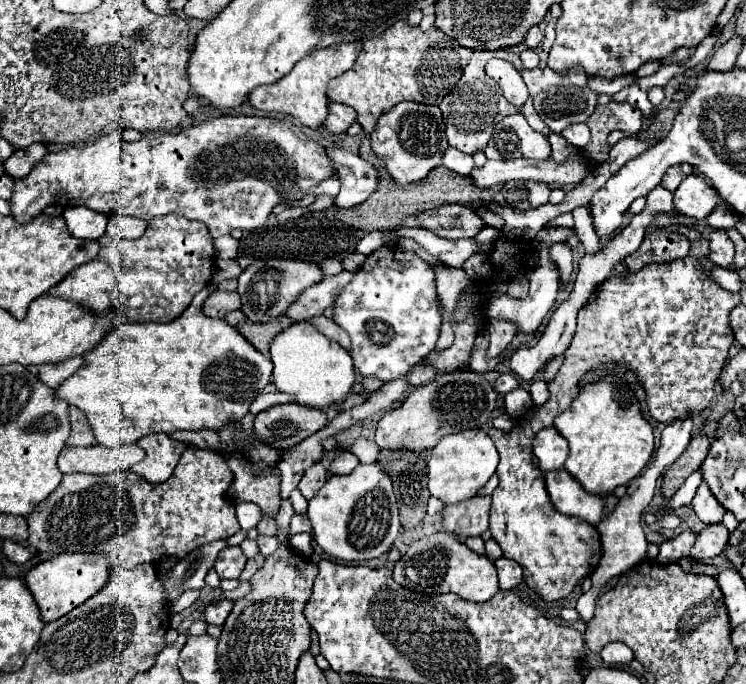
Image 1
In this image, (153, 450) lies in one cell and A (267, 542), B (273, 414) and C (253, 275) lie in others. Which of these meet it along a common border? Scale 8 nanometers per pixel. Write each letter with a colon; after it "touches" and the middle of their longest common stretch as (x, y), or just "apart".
A: apart
B: apart
C: apart

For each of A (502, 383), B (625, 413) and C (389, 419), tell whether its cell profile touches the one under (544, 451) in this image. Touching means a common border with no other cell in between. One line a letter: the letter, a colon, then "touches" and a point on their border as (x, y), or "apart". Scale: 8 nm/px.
A: apart
B: touches (566, 442)
C: apart

